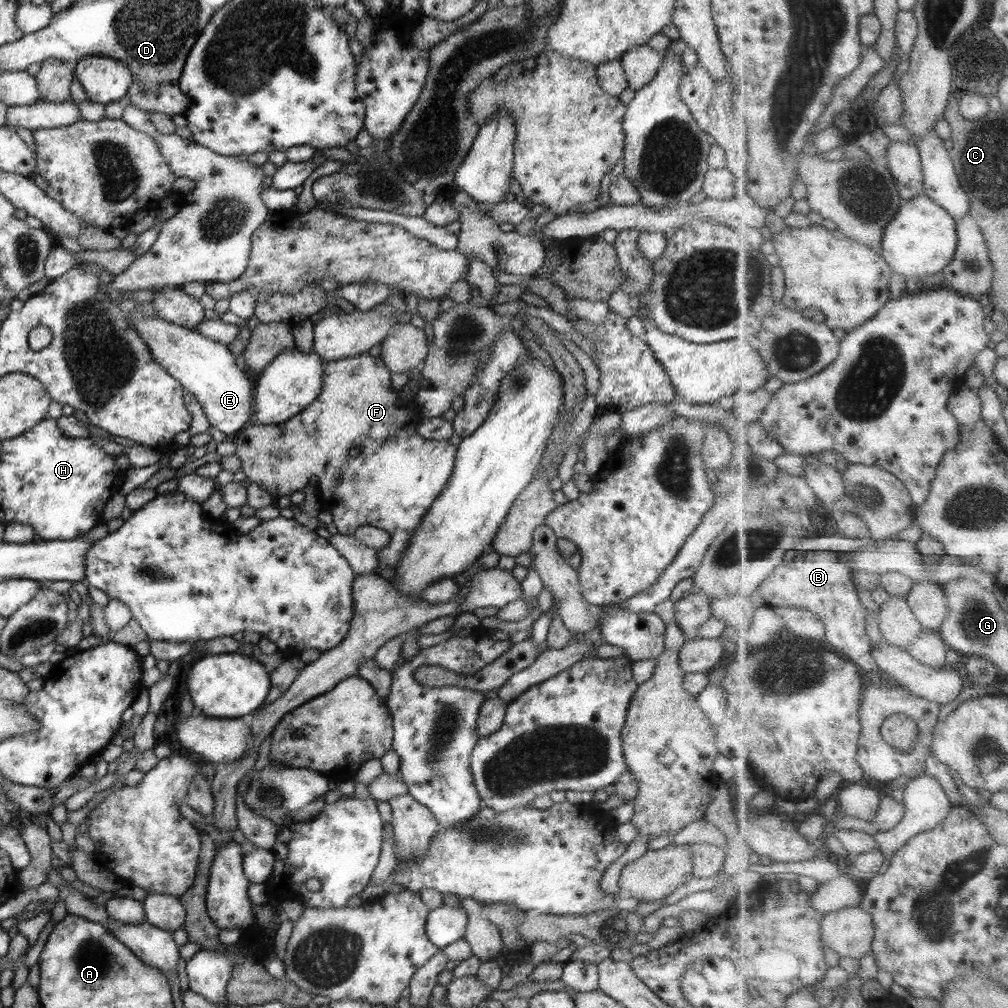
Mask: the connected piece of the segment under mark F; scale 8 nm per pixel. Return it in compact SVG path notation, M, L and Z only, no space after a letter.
M362 353L361 355L352 358L341 358L338 360L327 361L324 365L324 377L322 377L322 390L314 402L311 402L300 414L290 417L286 422L278 422L278 424L248 424L238 434L235 434L234 444L236 444L236 456L241 460L241 470L245 472L247 478L250 478L250 483L256 482L263 487L274 498L281 496L290 496L296 490L306 488L310 476L314 476L319 482L319 490L324 498L323 508L330 510L332 514L332 522L338 529L338 533L345 535L354 535L354 531L360 526L375 526L381 528L389 534L389 542L384 548L377 550L378 560L380 560L380 569L393 567L398 565L404 549L408 547L412 533L420 526L422 517L426 515L426 511L430 505L438 498L438 495L444 490L452 471L454 470L455 455L457 446L450 444L449 440L434 441L430 439L423 439L416 431L416 422L412 422L414 414L406 412L402 408L402 404L398 403L399 389L394 389L392 386L393 372L386 367L384 361L380 356L371 356L369 353Z

